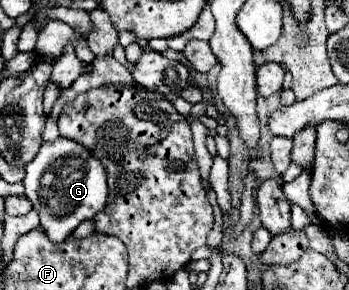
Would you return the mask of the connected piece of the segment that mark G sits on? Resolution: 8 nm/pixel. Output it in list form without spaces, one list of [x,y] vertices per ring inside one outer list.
[[[59,137],[55,143],[41,145],[37,157],[25,167],[25,195],[41,217],[41,227],[53,243],[69,237],[77,225],[91,219],[107,203],[107,177],[103,165],[79,143]]]

